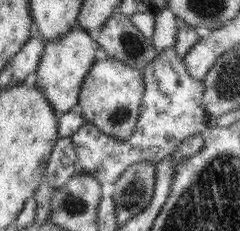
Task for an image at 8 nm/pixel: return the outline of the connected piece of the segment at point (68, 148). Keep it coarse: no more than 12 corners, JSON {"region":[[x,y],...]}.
{"region":[[71,137],[53,146],[45,178],[54,189],[82,171]]}

